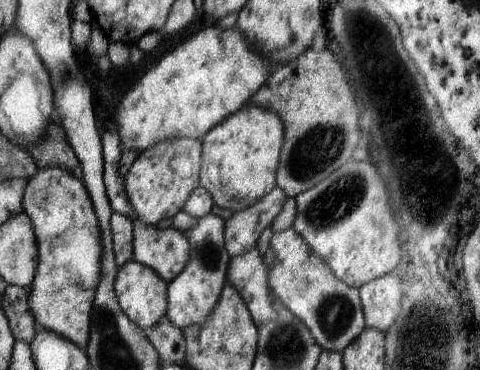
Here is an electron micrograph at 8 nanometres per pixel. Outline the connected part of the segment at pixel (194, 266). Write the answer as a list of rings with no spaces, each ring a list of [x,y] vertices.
[[[210,212],[199,219],[195,228],[186,231],[193,247],[190,261],[186,267],[168,284],[167,287],[167,317],[181,330],[190,326],[204,324],[218,303],[227,280],[227,269],[230,257],[225,248],[223,238],[224,215],[215,216]]]

